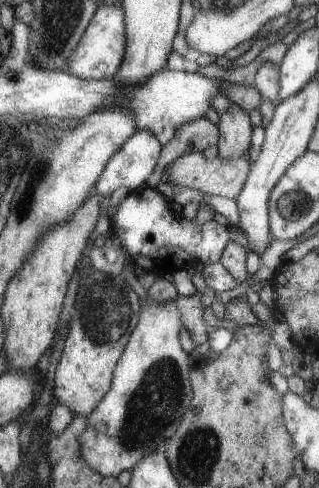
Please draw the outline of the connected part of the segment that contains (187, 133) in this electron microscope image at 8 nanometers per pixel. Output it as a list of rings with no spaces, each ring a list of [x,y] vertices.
[[[196,118],[182,124],[180,128],[176,128],[174,136],[165,145],[161,145],[158,162],[145,180],[144,186],[155,189],[162,181],[164,170],[173,160],[183,154],[201,152],[208,146],[216,145],[217,138],[217,126],[207,118]]]

